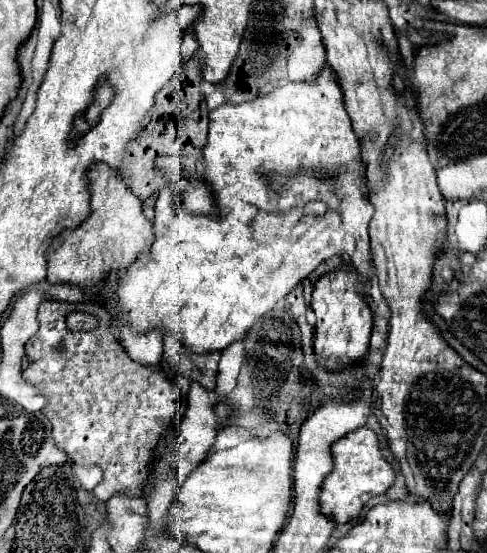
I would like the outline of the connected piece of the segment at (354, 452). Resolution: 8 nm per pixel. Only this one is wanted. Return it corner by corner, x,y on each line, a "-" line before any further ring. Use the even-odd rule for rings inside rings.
358,428
346,434
344,438
332,444
330,454
334,460
334,468
320,486
318,506
322,516
328,516
336,524
346,524
360,514
362,506
370,498
384,494
394,484
394,470
382,458
378,448
378,438
370,428

